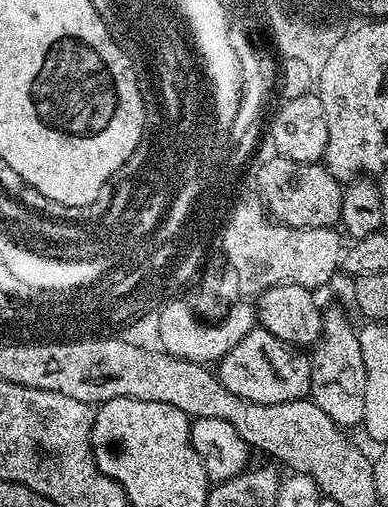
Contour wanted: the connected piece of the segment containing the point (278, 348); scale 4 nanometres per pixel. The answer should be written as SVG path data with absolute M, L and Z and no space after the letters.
M257 326L228 350L216 364L218 380L232 394L257 404L275 404L304 400L310 394L310 357L293 344L286 344L276 334Z

